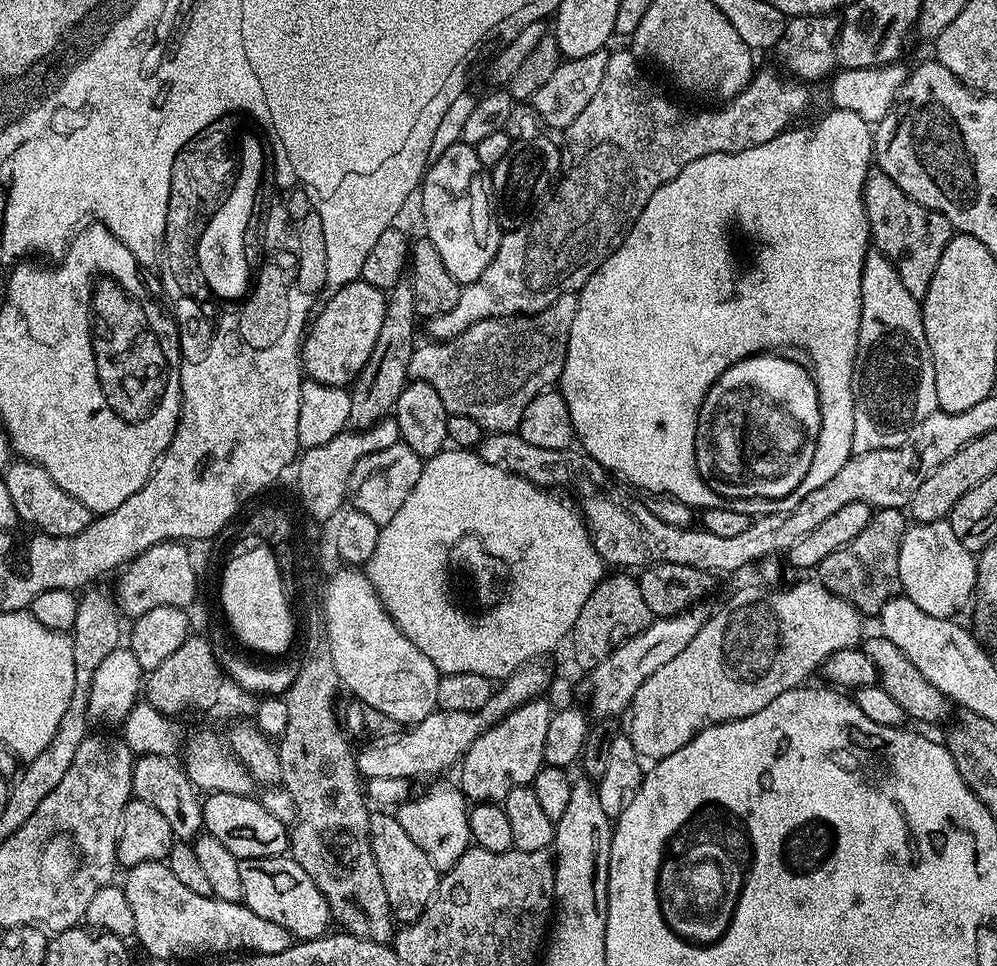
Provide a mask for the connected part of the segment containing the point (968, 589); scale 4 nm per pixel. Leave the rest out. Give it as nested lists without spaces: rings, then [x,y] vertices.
[[[935,520],[929,524],[913,523],[902,538],[902,546],[898,550],[898,578],[903,595],[907,596],[918,610],[926,610],[926,614],[934,614],[934,618],[951,620],[956,611],[969,599],[973,599],[976,590],[977,557],[958,542],[954,530],[947,520]]]

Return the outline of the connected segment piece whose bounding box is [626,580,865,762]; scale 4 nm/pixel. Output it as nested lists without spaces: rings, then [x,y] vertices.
[[[804,580],[801,584],[790,585],[789,588],[782,588],[783,586],[759,587],[738,589],[717,612],[715,609],[709,615],[708,620],[702,626],[702,630],[698,630],[698,634],[694,634],[694,642],[690,642],[690,646],[686,646],[686,650],[682,650],[671,662],[666,662],[666,666],[660,667],[659,670],[654,670],[654,674],[650,674],[650,678],[646,678],[646,682],[642,682],[642,686],[638,686],[638,694],[634,694],[630,705],[632,717],[628,720],[626,735],[632,739],[634,750],[639,752],[641,757],[648,759],[649,756],[649,761],[658,761],[664,756],[674,754],[674,750],[682,750],[682,746],[689,744],[699,732],[706,730],[710,726],[721,724],[722,722],[730,722],[738,718],[746,718],[750,714],[762,710],[762,706],[767,706],[768,703],[774,702],[774,698],[778,698],[778,694],[786,694],[786,690],[801,687],[807,681],[804,679],[815,668],[817,671],[830,654],[834,654],[838,650],[857,647],[861,643],[862,637],[865,635],[863,624],[865,621],[862,619],[861,612],[850,602],[838,598],[833,592],[823,588],[818,582],[812,581],[811,584],[810,581]]]

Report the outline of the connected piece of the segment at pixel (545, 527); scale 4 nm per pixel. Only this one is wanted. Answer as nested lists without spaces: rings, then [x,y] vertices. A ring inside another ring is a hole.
[[[452,446],[434,457],[424,460],[424,469],[422,474],[418,474],[418,482],[414,485],[414,490],[410,490],[406,502],[402,502],[398,514],[394,514],[394,518],[390,518],[390,522],[386,522],[380,529],[378,546],[374,549],[374,558],[370,558],[370,562],[366,566],[366,577],[376,588],[382,606],[390,614],[390,618],[394,618],[394,622],[400,627],[402,634],[406,634],[406,638],[410,638],[410,642],[414,642],[414,646],[418,646],[418,650],[422,650],[422,654],[426,654],[426,658],[430,658],[430,662],[434,662],[434,666],[443,675],[482,674],[482,678],[487,680],[503,682],[508,679],[510,674],[514,674],[519,668],[523,668],[525,664],[540,658],[543,652],[558,647],[563,640],[565,643],[572,627],[576,625],[578,614],[582,614],[582,606],[586,606],[586,598],[590,598],[590,594],[604,579],[606,565],[604,559],[598,554],[598,550],[594,550],[592,540],[588,536],[588,526],[584,522],[584,517],[571,503],[568,505],[560,496],[563,495],[546,488],[540,488],[537,484],[530,483],[526,478],[515,476],[513,472],[498,470],[498,466],[490,466],[490,462],[482,462],[480,455],[472,450],[461,450]],[[460,534],[468,534],[468,538],[472,538],[472,534],[474,534],[474,540],[484,550],[486,558],[496,560],[494,564],[506,568],[508,574],[514,572],[514,580],[512,580],[514,586],[508,592],[506,604],[502,604],[498,610],[494,610],[492,614],[488,614],[484,618],[462,618],[460,612],[452,610],[452,606],[458,604],[458,598],[450,598],[450,604],[448,604],[448,598],[444,598],[444,554],[446,554],[448,546]]]

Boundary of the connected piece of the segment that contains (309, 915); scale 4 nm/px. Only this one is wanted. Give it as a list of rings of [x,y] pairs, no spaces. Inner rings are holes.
[[[291,855],[241,860],[238,874],[242,877],[242,902],[254,910],[258,918],[266,918],[277,926],[282,926],[289,937],[300,942],[316,940],[329,931],[330,915],[326,898]]]

